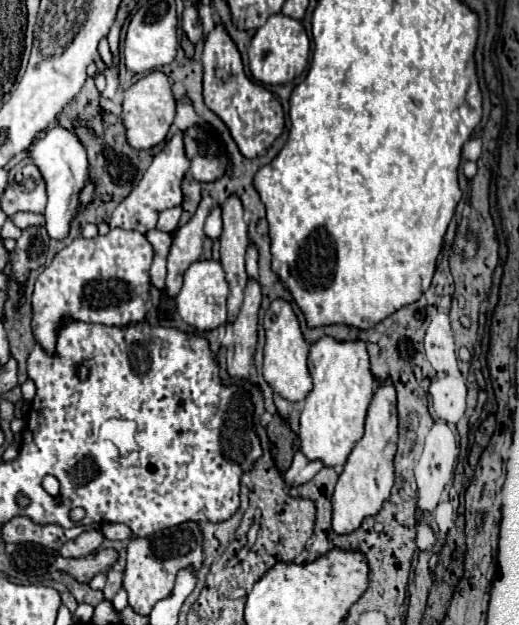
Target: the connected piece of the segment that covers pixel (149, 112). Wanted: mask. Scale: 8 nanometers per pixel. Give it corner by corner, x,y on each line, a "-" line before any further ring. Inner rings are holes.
151,72
143,76
137,84
133,84
129,90
125,90
123,98
123,110
121,110
121,122
125,126
127,142
133,150
149,150
165,140
165,134
169,132
169,126
175,118
175,100
171,92
171,84
163,72

